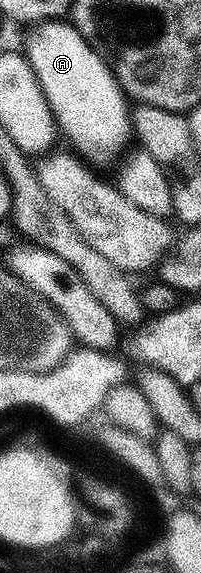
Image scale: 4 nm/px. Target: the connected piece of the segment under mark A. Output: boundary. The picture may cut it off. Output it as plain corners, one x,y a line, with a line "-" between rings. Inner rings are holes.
68,21
43,22
30,30
33,31
25,38
23,53
47,96
60,133
64,137
66,134
72,149
90,163
119,157
129,138
131,142
134,137
133,119
130,99
117,83
108,62
97,53
90,39
84,38

